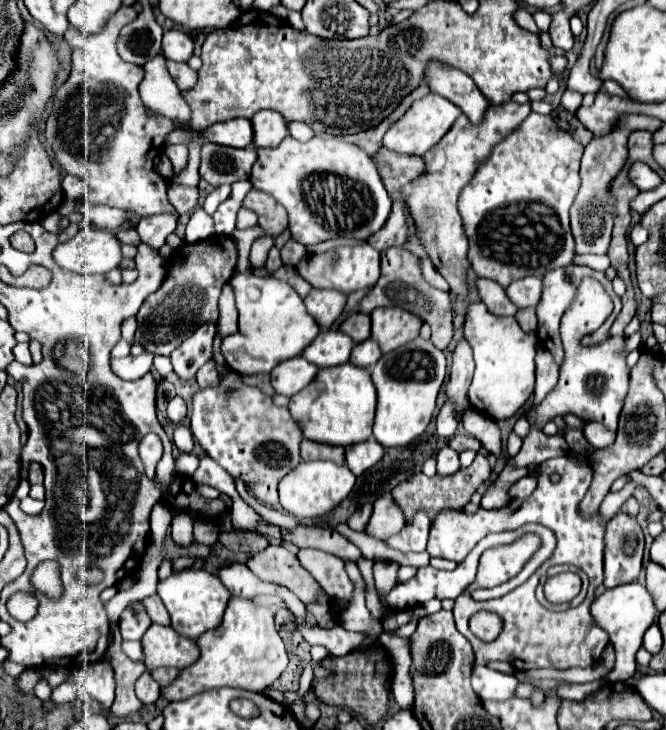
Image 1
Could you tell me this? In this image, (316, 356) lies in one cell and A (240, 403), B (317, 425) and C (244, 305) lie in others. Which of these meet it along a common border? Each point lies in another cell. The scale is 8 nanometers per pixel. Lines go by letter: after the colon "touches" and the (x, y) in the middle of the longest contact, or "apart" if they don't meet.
A: apart
B: touches (334, 365)
C: touches (311, 342)

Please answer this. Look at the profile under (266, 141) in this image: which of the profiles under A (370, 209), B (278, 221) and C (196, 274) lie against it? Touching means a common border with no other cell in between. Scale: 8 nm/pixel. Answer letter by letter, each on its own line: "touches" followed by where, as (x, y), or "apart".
A: touches (274, 146)
B: apart
C: apart

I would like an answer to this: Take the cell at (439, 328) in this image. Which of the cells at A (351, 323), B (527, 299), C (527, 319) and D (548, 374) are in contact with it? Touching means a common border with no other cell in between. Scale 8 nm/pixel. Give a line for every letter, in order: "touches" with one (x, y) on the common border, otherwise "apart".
A: touches (363, 312)
B: apart
C: apart
D: apart

